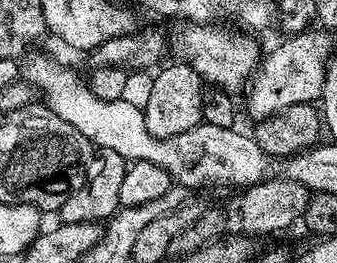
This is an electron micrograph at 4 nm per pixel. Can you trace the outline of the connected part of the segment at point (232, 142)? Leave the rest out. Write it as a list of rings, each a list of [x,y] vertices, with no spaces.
[[[29,54],[23,60],[23,62],[25,61],[25,63],[22,63],[23,78],[40,95],[45,95],[43,98],[46,100],[46,106],[51,111],[58,113],[58,117],[62,117],[62,121],[67,121],[74,126],[74,129],[78,129],[95,148],[111,149],[127,162],[144,160],[150,161],[154,165],[160,165],[170,173],[173,182],[189,190],[204,183],[218,183],[245,189],[269,178],[271,171],[268,170],[271,169],[272,163],[274,163],[273,156],[266,154],[258,145],[256,138],[251,134],[243,135],[235,126],[224,128],[203,121],[194,125],[192,129],[188,129],[178,135],[172,135],[168,138],[154,136],[146,125],[143,108],[131,105],[125,99],[100,98],[89,89],[87,82],[82,77],[80,79],[74,70],[63,67],[58,60],[51,59],[48,55],[31,55]]]

